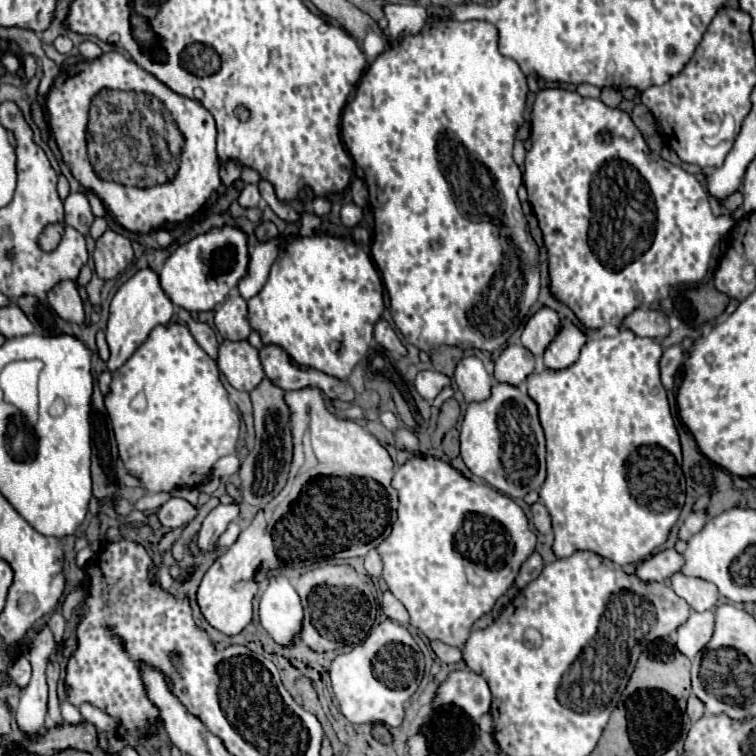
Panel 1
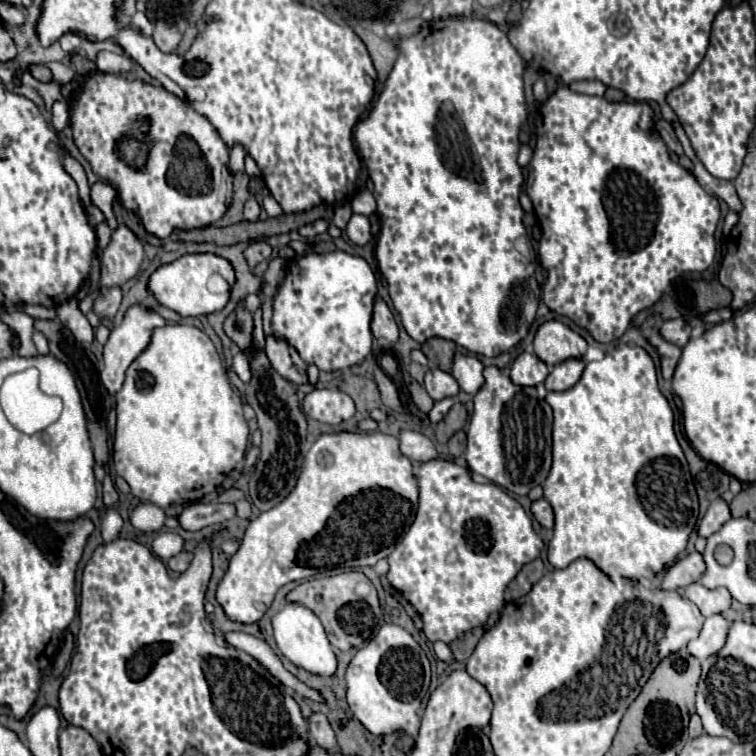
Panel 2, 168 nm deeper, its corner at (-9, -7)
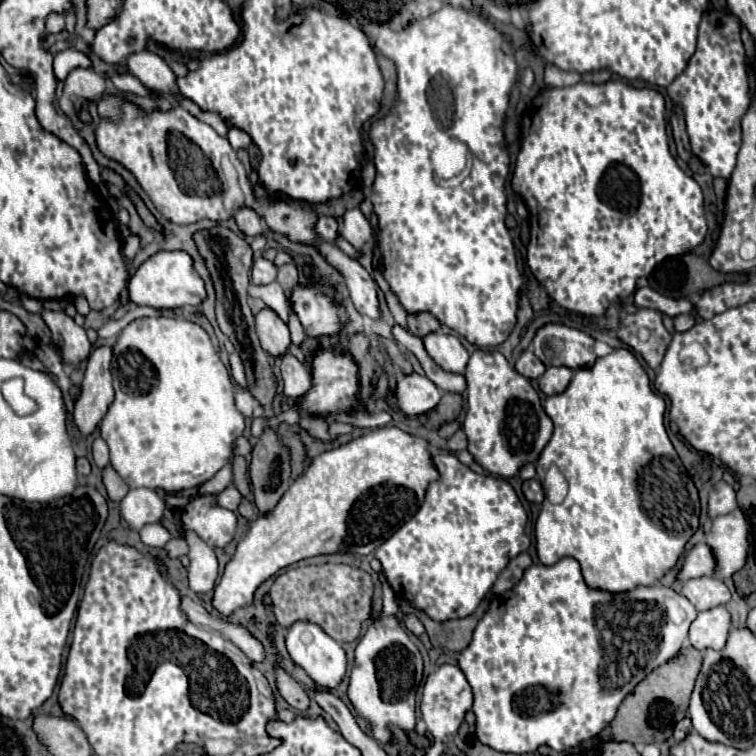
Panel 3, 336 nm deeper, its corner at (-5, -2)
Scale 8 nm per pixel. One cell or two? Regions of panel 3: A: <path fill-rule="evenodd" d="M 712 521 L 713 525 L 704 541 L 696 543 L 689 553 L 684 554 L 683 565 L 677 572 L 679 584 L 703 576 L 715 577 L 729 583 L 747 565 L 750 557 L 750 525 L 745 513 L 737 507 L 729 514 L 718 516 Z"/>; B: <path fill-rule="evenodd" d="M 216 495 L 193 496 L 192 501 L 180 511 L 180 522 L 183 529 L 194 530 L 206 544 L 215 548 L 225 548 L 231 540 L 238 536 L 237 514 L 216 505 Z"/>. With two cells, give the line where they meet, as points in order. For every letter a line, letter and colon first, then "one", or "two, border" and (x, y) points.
A: two, border (704, 541), (714, 557), (713, 576)
B: one

